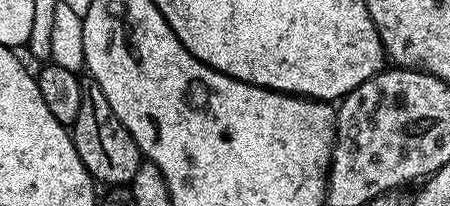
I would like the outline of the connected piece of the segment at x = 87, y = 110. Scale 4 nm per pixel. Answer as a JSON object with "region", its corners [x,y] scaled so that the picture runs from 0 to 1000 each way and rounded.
{"region":[[[200,374],[180,379],[182,510],[173,524],[173,587],[156,621],[160,699],[182,782],[182,801],[202,840],[216,893],[284,898],[300,840],[309,830],[316,757],[293,650],[262,587],[253,529],[244,529],[244,490],[236,490],[236,451]]]}

